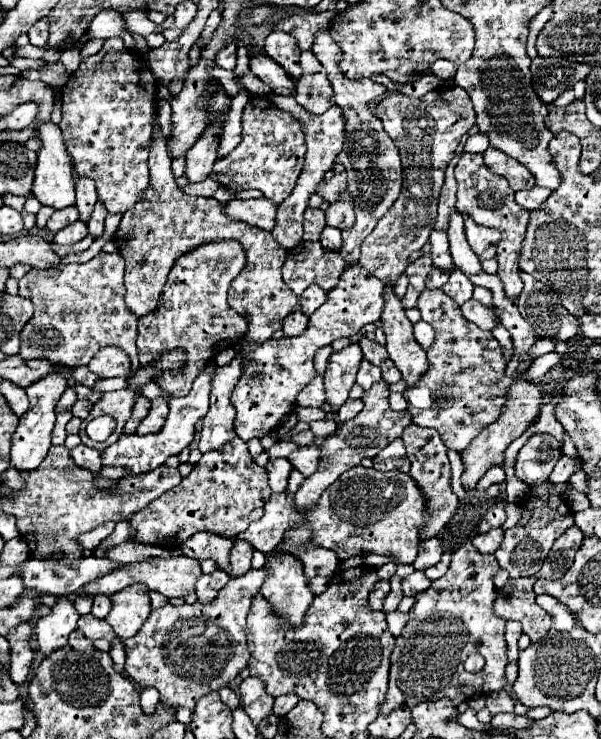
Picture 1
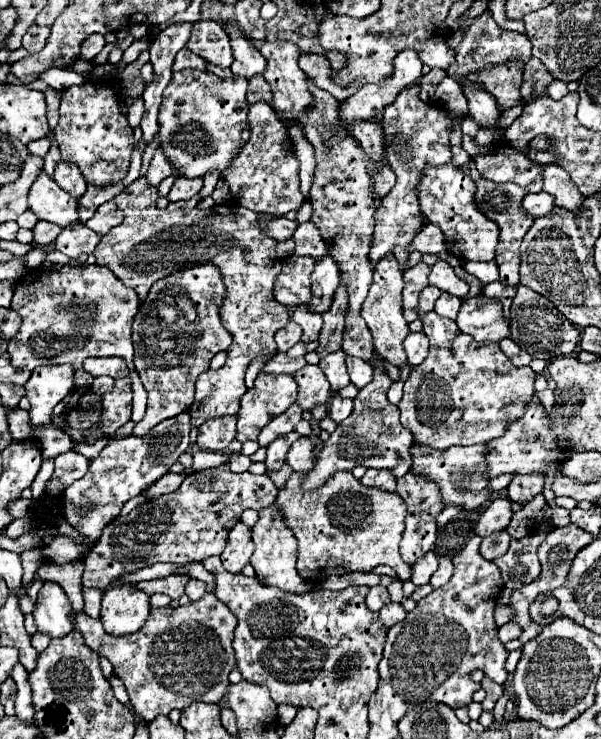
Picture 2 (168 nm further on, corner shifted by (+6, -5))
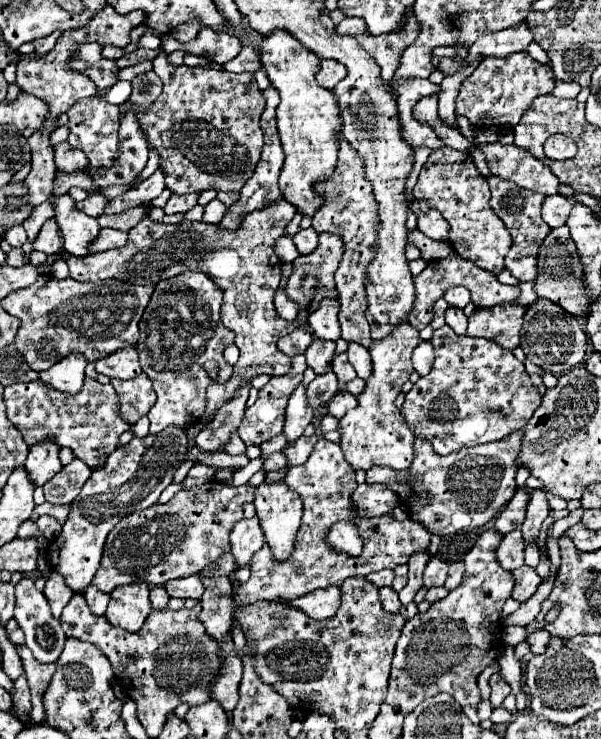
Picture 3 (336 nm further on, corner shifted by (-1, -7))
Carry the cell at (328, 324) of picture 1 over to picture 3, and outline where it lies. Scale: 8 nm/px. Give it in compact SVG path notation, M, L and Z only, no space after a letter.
M293 357L291 359L291 371L283 377L271 377L271 381L259 391L259 399L255 401L255 405L251 405L245 411L245 419L239 425L239 437L247 443L247 445L261 445L265 441L269 441L271 437L279 435L283 431L283 423L285 423L285 407L287 407L287 399L291 397L291 391L295 391L295 387L303 381L303 371L307 369L305 357Z

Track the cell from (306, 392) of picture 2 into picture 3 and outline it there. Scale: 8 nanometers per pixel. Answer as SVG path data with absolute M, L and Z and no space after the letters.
M277 201L267 205L261 211L253 211L249 215L243 217L241 225L237 227L237 231L227 231L225 227L219 225L209 225L203 221L183 221L179 225L167 225L167 223L159 223L153 221L149 217L149 205L143 205L147 209L147 215L129 231L129 239L127 245L121 249L111 249L111 251L103 251L103 253L91 253L83 259L75 259L75 255L67 257L67 265L71 271L71 277L77 281L101 281L101 279L119 279L119 281L129 281L133 285L157 285L163 279L171 279L179 273L185 271L205 271L225 293L223 297L223 307L221 307L221 323L231 329L235 333L235 345L241 351L239 361L233 367L233 375L229 381L221 383L219 379L211 379L211 385L207 387L207 409L203 413L203 421L209 421L227 401L233 399L235 391L241 385L251 383L251 379L259 373L269 373L269 375L285 375L287 369L291 367L291 357L283 355L277 349L277 339L283 335L289 335L295 325L291 321L285 321L277 315L275 305L273 305L273 297L275 297L275 289L279 287L279 279L281 279L281 259L275 255L275 241L285 237L285 227L287 223L293 219L293 215L297 213L295 207L287 201Z

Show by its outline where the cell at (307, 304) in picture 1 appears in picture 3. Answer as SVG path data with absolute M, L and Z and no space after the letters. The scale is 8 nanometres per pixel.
M313 339L313 343L307 347L305 357L307 365L315 373L325 373L325 367L331 363L335 351L335 341L323 341L323 339Z

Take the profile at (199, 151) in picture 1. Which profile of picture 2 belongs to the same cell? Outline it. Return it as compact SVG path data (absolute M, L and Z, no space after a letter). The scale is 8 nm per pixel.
M176 177L176 183L172 185L170 193L166 195L168 201L182 201L182 199L190 199L194 197L202 187L202 181L184 181L184 177Z

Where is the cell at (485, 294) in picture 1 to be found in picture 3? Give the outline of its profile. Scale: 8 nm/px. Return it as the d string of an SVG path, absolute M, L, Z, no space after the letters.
M449 287L443 297L445 297L445 301L447 301L451 307L463 309L463 307L469 303L471 293L469 293L465 287Z

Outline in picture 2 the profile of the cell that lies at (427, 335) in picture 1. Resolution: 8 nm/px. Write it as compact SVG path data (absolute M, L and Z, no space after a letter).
M410 333L404 341L404 349L408 355L408 365L416 367L428 357L428 337L424 333Z

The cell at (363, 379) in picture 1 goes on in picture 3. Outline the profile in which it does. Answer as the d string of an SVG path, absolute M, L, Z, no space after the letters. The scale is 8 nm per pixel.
M349 343L349 349L347 349L347 355L349 355L349 363L355 367L357 371L357 377L361 377L363 381L367 381L371 377L371 357L369 357L369 351L365 347L361 347L359 343Z

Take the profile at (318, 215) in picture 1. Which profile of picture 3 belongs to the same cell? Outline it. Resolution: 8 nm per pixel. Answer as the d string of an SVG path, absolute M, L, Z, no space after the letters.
M321 233L319 235L319 247L311 253L311 255L299 255L293 263L295 263L295 271L293 275L289 277L289 283L287 283L287 295L299 303L299 321L301 323L307 323L307 317L309 313L317 307L313 303L321 301L323 297L327 295L333 295L335 293L335 281L333 281L333 273L339 265L339 259L343 255L343 241L337 237L337 235L331 235L331 233Z

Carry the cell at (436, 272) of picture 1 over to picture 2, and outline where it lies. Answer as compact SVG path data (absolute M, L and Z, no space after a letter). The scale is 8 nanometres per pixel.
M428 285L422 291L422 295L420 295L420 317L424 317L428 311L434 309L434 303L436 303L438 297L440 297L440 291L436 287L432 287L432 285Z

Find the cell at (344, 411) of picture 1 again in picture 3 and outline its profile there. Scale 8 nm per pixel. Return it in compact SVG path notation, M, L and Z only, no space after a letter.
M339 391L331 401L329 401L329 413L337 419L341 419L349 409L355 409L357 407L357 399L347 393L347 391Z

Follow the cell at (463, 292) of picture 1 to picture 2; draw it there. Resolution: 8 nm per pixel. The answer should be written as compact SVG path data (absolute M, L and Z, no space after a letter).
M442 293L440 297L438 297L438 301L436 301L436 313L440 315L440 317L448 317L448 319L456 319L456 315L458 315L458 309L460 309L460 299L458 297L452 297L450 293L446 295L446 293Z

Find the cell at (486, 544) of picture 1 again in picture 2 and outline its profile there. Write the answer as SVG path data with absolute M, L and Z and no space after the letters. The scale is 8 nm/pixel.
M498 531L498 533L492 533L492 535L482 539L480 553L484 559L494 561L508 551L508 545L510 545L510 535L506 531Z

